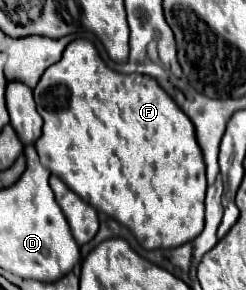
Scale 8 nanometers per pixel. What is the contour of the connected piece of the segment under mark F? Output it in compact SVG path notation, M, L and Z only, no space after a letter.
M77 38L73 40L65 52L63 58L49 66L45 70L45 74L41 76L39 84L33 90L35 94L35 102L37 102L37 112L43 118L43 134L41 138L35 142L37 154L43 162L43 166L59 176L75 194L79 194L85 202L89 202L91 206L95 206L99 212L119 220L121 224L125 224L135 238L139 240L139 244L147 250L155 250L155 248L175 248L181 246L193 238L197 238L197 234L201 234L203 230L203 214L205 214L205 190L207 190L207 180L205 180L205 162L203 162L203 152L197 144L197 136L195 136L195 126L189 122L189 118L183 114L183 110L179 110L179 106L173 102L173 98L167 96L167 92L157 84L155 78L151 76L143 76L143 74L119 74L115 70L111 70L99 56L97 48L93 42L85 40L85 38Z

